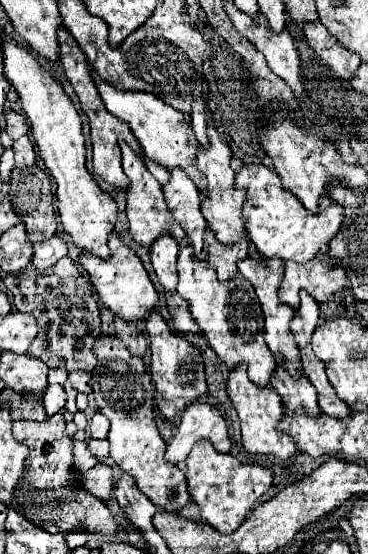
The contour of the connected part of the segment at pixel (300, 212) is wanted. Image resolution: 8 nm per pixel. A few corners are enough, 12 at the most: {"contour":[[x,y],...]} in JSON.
{"contour":[[243,165],[243,219],[263,257],[311,261],[343,207],[307,211],[265,165]]}

